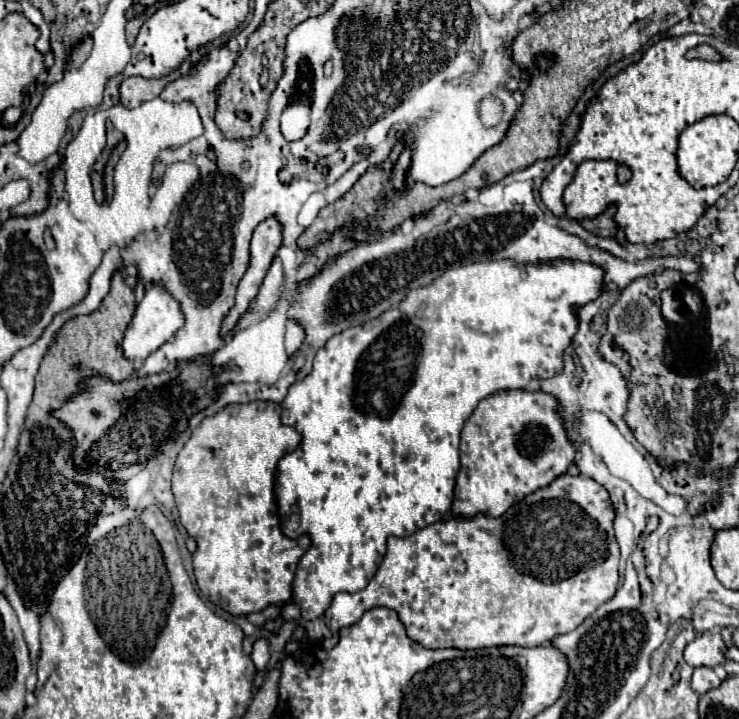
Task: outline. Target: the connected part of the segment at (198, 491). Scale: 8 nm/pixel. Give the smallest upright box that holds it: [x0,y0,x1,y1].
[173,402,311,616]

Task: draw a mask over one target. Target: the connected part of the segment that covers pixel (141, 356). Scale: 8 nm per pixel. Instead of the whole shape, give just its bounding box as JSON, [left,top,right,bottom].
[123,282,185,360]

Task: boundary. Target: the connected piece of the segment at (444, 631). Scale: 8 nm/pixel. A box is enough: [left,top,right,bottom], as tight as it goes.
[325,476,619,650]

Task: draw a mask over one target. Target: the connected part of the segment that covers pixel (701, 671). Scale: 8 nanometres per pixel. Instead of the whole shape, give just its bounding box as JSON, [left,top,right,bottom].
[691,668,721,694]

